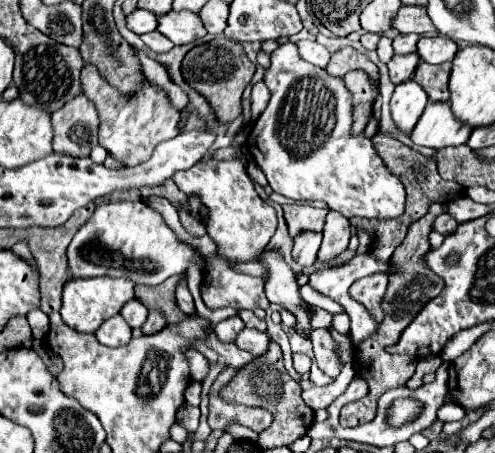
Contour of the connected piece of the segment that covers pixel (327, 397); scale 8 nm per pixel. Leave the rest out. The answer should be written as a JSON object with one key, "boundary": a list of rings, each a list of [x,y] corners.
{"boundary":[[[352,362],[344,364],[340,376],[338,376],[332,384],[328,384],[328,386],[324,386],[324,388],[312,388],[312,390],[302,392],[302,398],[304,398],[306,406],[310,406],[314,412],[326,408],[328,402],[336,400],[336,396],[340,396],[340,394],[344,392],[346,384],[354,378],[354,374],[356,374],[356,372],[354,372],[354,364],[352,364]]]}

